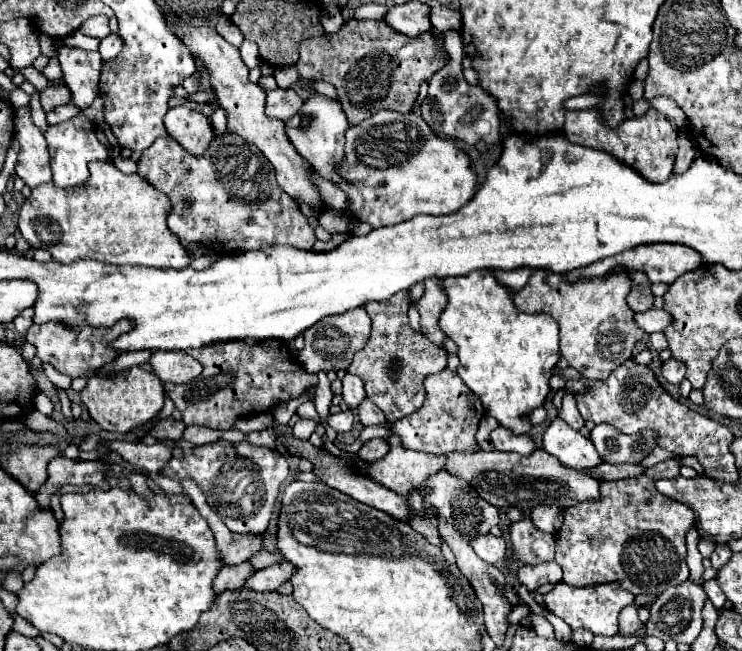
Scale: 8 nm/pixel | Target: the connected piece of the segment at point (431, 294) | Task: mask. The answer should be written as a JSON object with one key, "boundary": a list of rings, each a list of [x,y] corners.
{"boundary":[[[434,278],[426,280],[424,296],[416,302],[416,308],[420,312],[420,326],[424,330],[424,336],[434,344],[442,344],[446,338],[446,334],[438,326],[438,318],[440,318],[442,310],[446,308],[446,302],[448,302],[448,298],[442,292],[442,284]]]}

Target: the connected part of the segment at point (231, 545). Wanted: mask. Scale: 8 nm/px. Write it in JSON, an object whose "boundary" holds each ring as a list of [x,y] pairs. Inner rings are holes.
{"boundary":[[[184,480],[182,482],[186,494],[192,498],[194,506],[198,508],[198,512],[206,518],[208,526],[214,532],[214,540],[218,542],[218,552],[222,558],[222,566],[234,566],[234,564],[242,564],[248,560],[248,556],[256,554],[262,548],[262,538],[258,534],[232,534],[226,524],[220,520],[220,516],[208,506],[206,496],[202,494],[202,490],[198,490],[198,486],[192,480]]]}

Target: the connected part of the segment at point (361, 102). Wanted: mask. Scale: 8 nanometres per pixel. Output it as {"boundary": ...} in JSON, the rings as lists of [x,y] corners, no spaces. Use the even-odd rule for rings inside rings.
{"boundary":[[[346,22],[344,28],[336,34],[322,34],[318,38],[308,38],[300,46],[300,60],[296,62],[296,70],[300,78],[306,80],[324,80],[332,84],[338,92],[338,100],[350,124],[358,124],[378,110],[394,110],[394,112],[410,112],[418,98],[418,88],[424,80],[430,80],[440,68],[444,68],[444,58],[436,50],[434,38],[430,32],[420,34],[418,38],[408,38],[398,34],[386,26],[386,22]]]}

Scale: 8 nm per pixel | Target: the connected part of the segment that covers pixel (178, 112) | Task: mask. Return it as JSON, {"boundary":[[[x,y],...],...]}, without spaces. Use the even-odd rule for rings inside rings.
{"boundary":[[[184,106],[170,108],[164,116],[164,126],[168,134],[194,156],[202,156],[214,138],[210,120],[204,114]]]}

